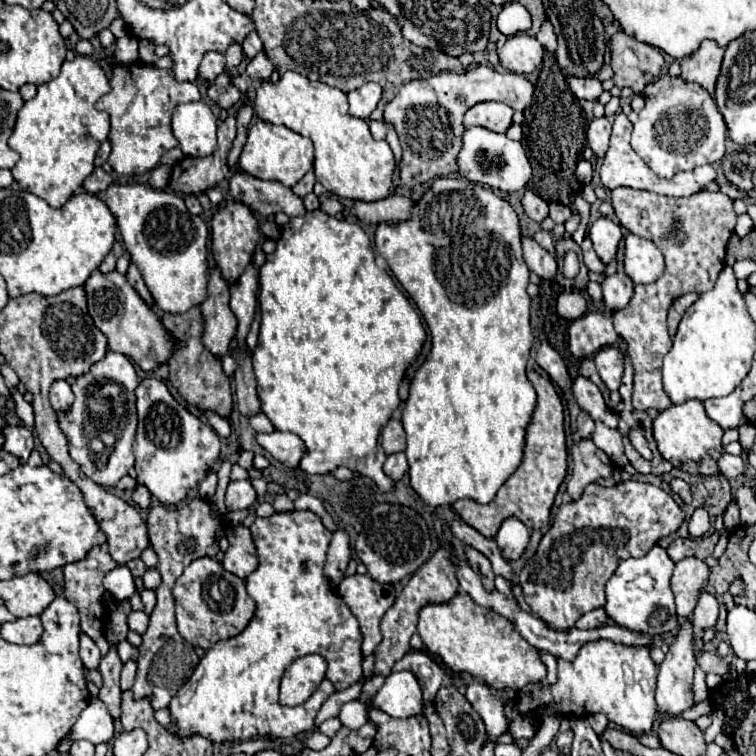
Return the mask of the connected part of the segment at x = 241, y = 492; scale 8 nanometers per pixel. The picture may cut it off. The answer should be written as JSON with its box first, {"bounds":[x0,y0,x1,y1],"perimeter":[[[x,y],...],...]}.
{"bounds":[226,479,258,513],"perimeter":[[[248,479],[234,481],[228,485],[228,491],[226,491],[226,509],[228,513],[250,509],[256,503],[256,499],[258,499],[256,489]]]}

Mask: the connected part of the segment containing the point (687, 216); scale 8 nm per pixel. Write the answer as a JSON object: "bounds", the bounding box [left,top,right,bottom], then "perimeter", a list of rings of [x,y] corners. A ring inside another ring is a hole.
{"bounds":[612,187,736,411],"perimeter":[[[618,187],[612,191],[612,205],[622,227],[638,237],[654,241],[664,253],[664,275],[650,285],[636,285],[630,303],[614,311],[614,329],[628,343],[628,355],[640,365],[634,365],[634,409],[646,411],[650,407],[666,409],[668,395],[662,389],[662,359],[670,351],[672,337],[668,335],[666,313],[672,301],[686,293],[706,293],[714,287],[718,273],[724,269],[726,243],[734,231],[736,213],[730,197],[722,193],[698,193],[696,197],[664,197],[650,191]]]}

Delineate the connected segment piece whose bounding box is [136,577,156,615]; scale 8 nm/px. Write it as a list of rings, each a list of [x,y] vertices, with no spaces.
[[[136,577],[136,587],[138,587],[138,591],[140,591],[140,595],[142,595],[142,603],[144,603],[144,607],[146,607],[144,613],[150,615],[150,613],[154,611],[154,605],[156,605],[156,593],[144,589],[144,585],[142,585],[142,577]]]

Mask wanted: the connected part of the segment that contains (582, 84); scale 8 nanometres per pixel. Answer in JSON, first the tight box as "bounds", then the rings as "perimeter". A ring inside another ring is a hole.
{"bounds":[568,77,604,101],"perimeter":[[[572,77],[572,79],[568,79],[568,85],[578,99],[588,99],[588,101],[596,101],[600,97],[600,93],[604,91],[602,83],[596,77],[588,77],[588,79]]]}

